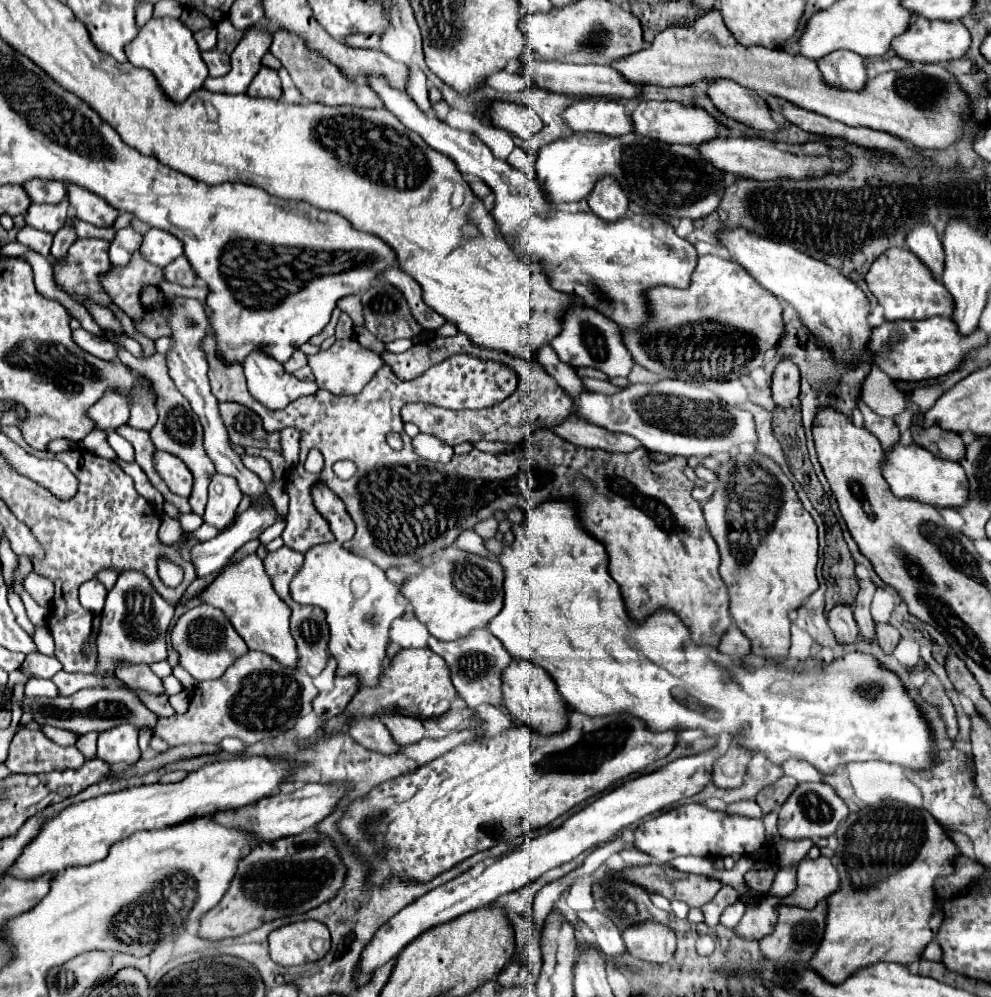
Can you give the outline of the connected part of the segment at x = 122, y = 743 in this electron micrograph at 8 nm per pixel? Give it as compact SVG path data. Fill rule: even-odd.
M122 724L120 728L112 728L100 734L96 758L104 760L110 766L136 764L136 760L140 760L136 728L132 728L130 724Z

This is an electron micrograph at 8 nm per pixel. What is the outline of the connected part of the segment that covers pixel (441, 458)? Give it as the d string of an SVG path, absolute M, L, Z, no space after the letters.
M418 434L412 438L412 446L416 450L418 456L432 460L432 462L448 462L454 456L452 446L444 444L440 438L432 436L432 434Z

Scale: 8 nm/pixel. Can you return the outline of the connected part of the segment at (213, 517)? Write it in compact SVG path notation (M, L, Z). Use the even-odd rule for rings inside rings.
M214 474L208 486L208 504L202 516L204 522L216 528L224 528L226 524L232 522L240 500L242 500L242 492L236 480L232 480L232 476Z

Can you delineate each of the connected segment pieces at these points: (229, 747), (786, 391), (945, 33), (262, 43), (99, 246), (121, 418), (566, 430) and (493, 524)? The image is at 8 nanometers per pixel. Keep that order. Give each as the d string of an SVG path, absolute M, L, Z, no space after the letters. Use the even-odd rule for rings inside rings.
M226 738L220 742L220 748L226 750L226 752L232 752L232 754L244 754L246 752L246 744L236 740L236 738Z
M782 358L772 372L772 396L782 408L792 406L800 394L800 368L790 358Z
M918 16L908 26L908 32L904 32L892 42L892 48L896 50L898 56L906 58L908 62L946 62L964 56L970 44L972 44L972 36L960 20L944 22L944 20L928 20L924 16Z
M254 24L246 28L242 40L232 52L232 70L224 78L208 76L204 80L204 88L210 92L228 92L228 94L246 92L254 74L260 70L260 60L268 52L270 44L272 34L264 26Z
M88 238L88 240L76 240L72 246L70 246L70 252L68 256L60 262L60 264L54 264L52 262L52 268L54 268L54 278L56 282L72 296L76 298L78 302L82 302L82 298L92 298L94 302L102 304L102 306L108 306L112 300L108 298L108 294L102 292L102 286L98 282L98 276L100 272L106 272L112 264L108 260L108 240L98 240L98 238Z
M106 392L104 398L100 398L86 414L96 430L116 430L130 420L128 400L118 392Z
M568 418L564 420L564 424L552 428L554 432L558 432L558 436L562 436L564 440L582 446L582 448L600 448L606 452L634 452L636 448L640 448L642 444L632 438L632 436L624 436L624 434L616 434L616 432L608 432L606 428L594 426L590 422L584 422L580 418Z
M488 518L488 520L484 520L484 522L480 522L480 524L476 524L476 534L480 534L484 540L488 540L488 538L494 538L496 536L496 532L498 532L498 522L494 520L494 518Z

